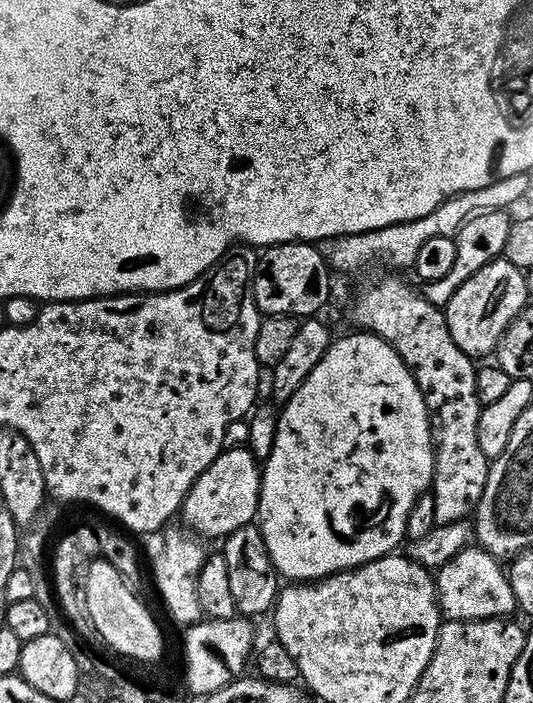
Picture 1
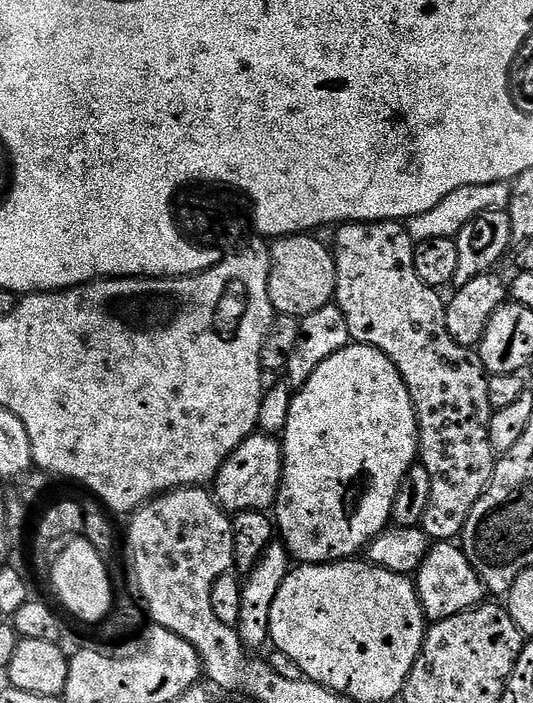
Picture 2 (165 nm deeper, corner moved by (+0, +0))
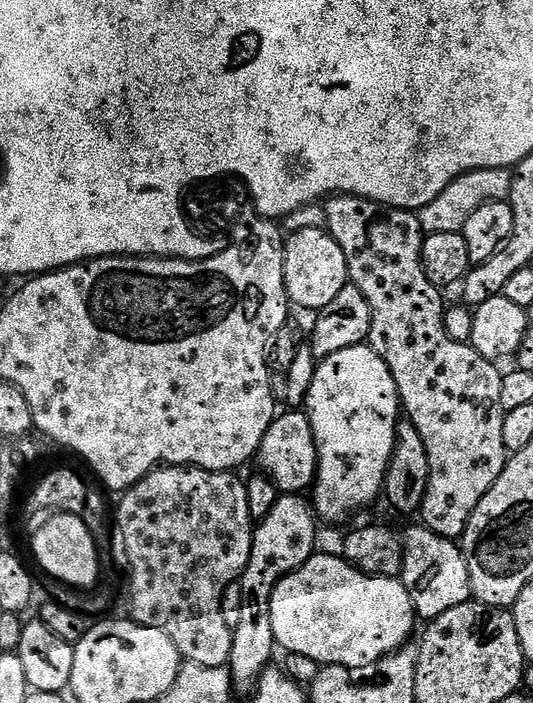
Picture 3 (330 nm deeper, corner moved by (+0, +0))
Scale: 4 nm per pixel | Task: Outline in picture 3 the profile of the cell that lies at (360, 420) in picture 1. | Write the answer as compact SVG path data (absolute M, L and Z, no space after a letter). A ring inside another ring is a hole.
M367 343L338 350L338 354L330 354L316 364L316 372L312 376L312 385L303 407L316 439L318 467L314 481L315 511L321 517L344 516L347 512L370 503L375 496L379 497L384 487L389 458L392 457L393 446L396 444L396 425L402 412L398 386L383 358Z

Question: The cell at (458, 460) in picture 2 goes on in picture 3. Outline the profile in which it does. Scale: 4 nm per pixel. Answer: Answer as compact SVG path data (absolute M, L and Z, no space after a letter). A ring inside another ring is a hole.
M347 194L333 195L327 203L323 205L326 230L336 239L338 246L342 246L342 254L346 254L346 262L348 263L349 281L351 281L355 288L362 290L362 294L372 311L372 325L368 331L367 343L386 362L386 366L398 386L403 415L414 426L414 430L422 438L422 446L426 448L428 485L424 490L424 500L420 503L419 519L424 519L421 520L423 527L430 529L434 534L438 534L442 538L453 542L459 541L470 522L470 514L474 514L478 502L482 502L482 498L488 493L490 486L494 486L494 482L502 474L506 463L506 449L503 444L499 442L484 444L488 440L488 419L491 418L492 411L495 413L498 408L500 382L502 379L501 369L496 369L499 367L493 361L486 360L477 354L472 348L471 343L460 344L454 338L450 338L450 334L446 334L446 330L444 329L446 303L444 304L443 298L440 297L443 296L441 289L436 288L428 281L424 268L420 265L420 251L424 245L425 233L420 231L420 218L415 211L403 208L387 208L385 204L375 204L373 200L364 200L360 196L350 196Z

